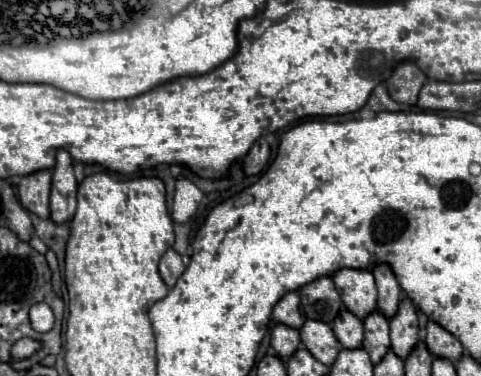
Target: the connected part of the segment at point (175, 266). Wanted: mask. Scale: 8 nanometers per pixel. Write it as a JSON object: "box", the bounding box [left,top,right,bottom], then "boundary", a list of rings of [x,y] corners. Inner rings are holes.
{"box":[160,250,184,288],"boundary":[[[168,250],[164,254],[164,258],[160,260],[160,276],[166,282],[166,286],[174,288],[174,284],[182,272],[184,272],[184,262],[182,262],[180,254],[176,250]]]}

